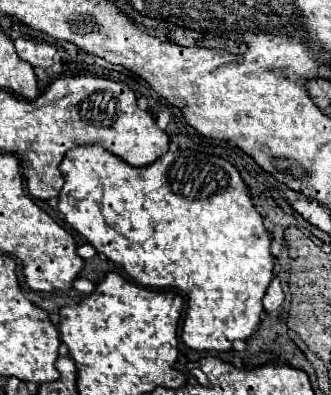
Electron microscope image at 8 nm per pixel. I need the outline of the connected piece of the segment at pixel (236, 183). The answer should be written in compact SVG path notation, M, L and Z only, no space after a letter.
M82 145L66 153L60 171L66 183L58 197L58 209L74 231L84 235L98 253L122 265L138 285L172 287L188 295L182 327L182 339L188 347L226 353L236 339L246 341L254 337L264 313L262 297L276 277L276 265L270 253L272 237L252 203L248 185L234 165L214 155L178 149L168 151L152 165L132 167L98 145Z

